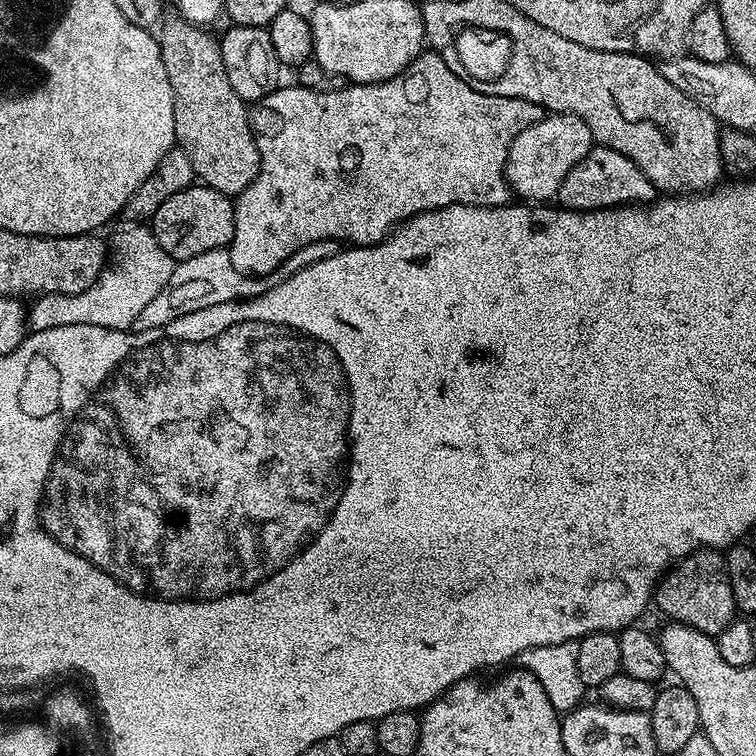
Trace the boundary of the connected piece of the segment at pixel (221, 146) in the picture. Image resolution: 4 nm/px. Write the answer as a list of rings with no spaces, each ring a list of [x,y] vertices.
[[[165,19],[164,29],[158,32],[158,50],[162,54],[164,75],[170,78],[172,87],[172,131],[174,140],[190,158],[193,173],[200,176],[205,185],[224,193],[229,198],[239,196],[260,172],[260,152],[256,149],[256,137],[252,134],[249,105],[238,94],[226,78],[226,66],[222,66],[220,41],[211,36],[207,27],[191,24],[189,20]]]

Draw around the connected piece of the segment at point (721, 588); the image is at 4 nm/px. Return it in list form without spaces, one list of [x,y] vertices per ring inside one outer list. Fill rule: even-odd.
[[[700,548],[685,556],[679,564],[669,568],[656,585],[655,607],[660,607],[669,621],[702,630],[702,634],[713,638],[726,630],[737,611],[724,558],[725,553],[715,548]]]

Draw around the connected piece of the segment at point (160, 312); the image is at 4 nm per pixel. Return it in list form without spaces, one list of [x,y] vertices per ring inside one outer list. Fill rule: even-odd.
[[[227,248],[206,250],[206,254],[194,254],[194,258],[186,258],[175,265],[169,284],[152,302],[143,307],[134,328],[135,331],[141,332],[166,326],[182,314],[190,314],[194,310],[206,310],[206,306],[218,306],[231,300],[246,300],[253,296],[260,296],[268,291],[269,287],[269,277],[247,276],[239,272],[234,262],[230,262]]]

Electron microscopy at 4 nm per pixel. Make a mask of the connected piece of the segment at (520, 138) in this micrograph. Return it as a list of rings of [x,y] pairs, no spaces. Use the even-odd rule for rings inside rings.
[[[548,114],[543,120],[522,130],[510,146],[510,154],[504,167],[504,176],[508,179],[509,189],[516,192],[524,202],[548,202],[555,197],[562,178],[574,170],[582,158],[594,146],[592,131],[582,118],[571,114]]]

